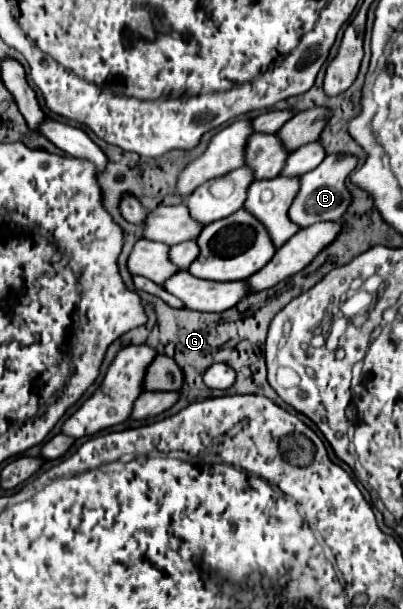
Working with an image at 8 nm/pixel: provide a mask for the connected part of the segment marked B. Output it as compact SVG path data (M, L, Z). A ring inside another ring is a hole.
M330 154L320 162L320 166L302 174L298 194L296 194L296 198L290 206L290 218L300 228L308 228L316 222L338 222L342 218L342 214L346 212L348 204L350 204L350 196L348 196L348 190L346 190L344 182L354 168L356 168L356 158L354 156Z

